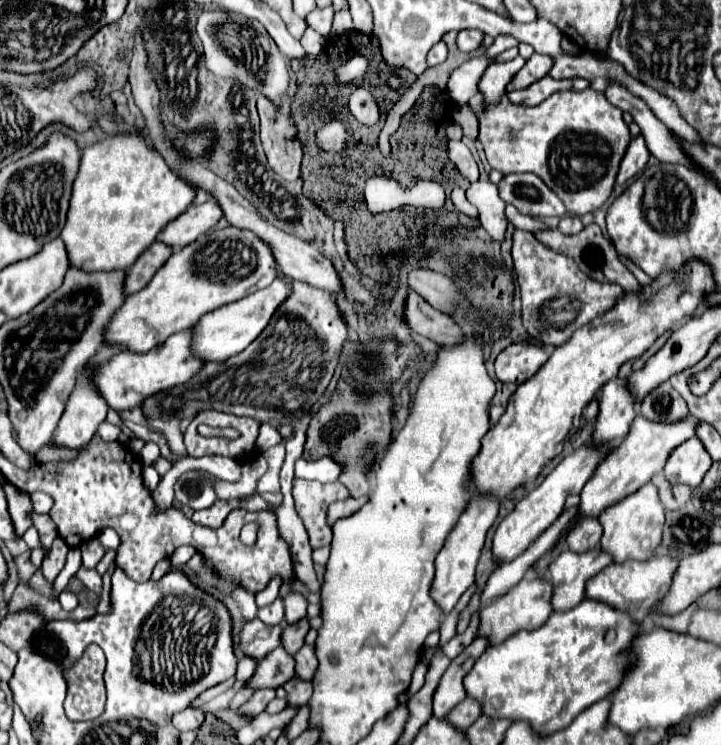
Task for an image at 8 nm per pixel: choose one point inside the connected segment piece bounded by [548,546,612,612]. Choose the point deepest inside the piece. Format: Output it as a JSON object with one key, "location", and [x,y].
{"location":[570,571]}

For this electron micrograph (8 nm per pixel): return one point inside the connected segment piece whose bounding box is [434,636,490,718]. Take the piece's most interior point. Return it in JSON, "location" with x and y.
{"location":[450,691]}

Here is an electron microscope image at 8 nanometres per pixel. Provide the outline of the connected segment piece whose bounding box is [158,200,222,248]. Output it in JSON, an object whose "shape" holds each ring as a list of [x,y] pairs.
{"shape":[[[214,200],[198,206],[190,206],[184,214],[174,218],[164,228],[164,232],[160,232],[158,240],[164,240],[164,244],[172,244],[174,248],[188,246],[198,236],[206,234],[212,226],[216,226],[220,218],[222,218],[222,210]]]}

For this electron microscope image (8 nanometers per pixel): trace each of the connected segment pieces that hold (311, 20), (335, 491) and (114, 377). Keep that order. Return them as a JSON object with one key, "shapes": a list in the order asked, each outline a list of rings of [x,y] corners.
{"shapes":[[[[330,6],[330,8],[324,8],[324,10],[318,10],[318,8],[316,8],[314,12],[308,14],[306,22],[308,22],[308,26],[314,28],[318,34],[326,36],[326,34],[330,34],[330,30],[332,30],[332,18],[334,18],[334,8],[332,8],[332,6]]],[[[294,480],[294,502],[296,510],[308,530],[312,548],[328,546],[332,530],[326,522],[326,510],[332,502],[348,498],[348,490],[340,482],[322,484],[312,480]]],[[[184,330],[176,336],[170,336],[164,344],[152,348],[150,352],[144,354],[124,352],[120,356],[114,356],[110,362],[96,368],[94,382],[110,408],[128,410],[128,408],[138,408],[148,396],[160,390],[190,382],[196,374],[200,374],[204,364],[206,360],[200,360],[192,350],[192,332]]]]}

